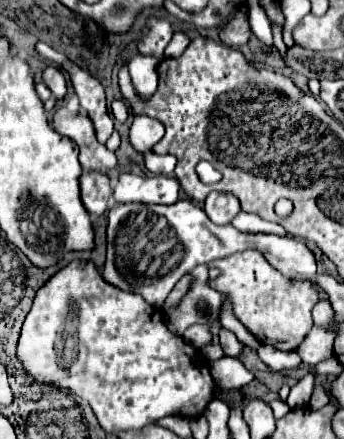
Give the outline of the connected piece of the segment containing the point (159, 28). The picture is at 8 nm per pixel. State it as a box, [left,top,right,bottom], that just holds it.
[137,17,173,57]

